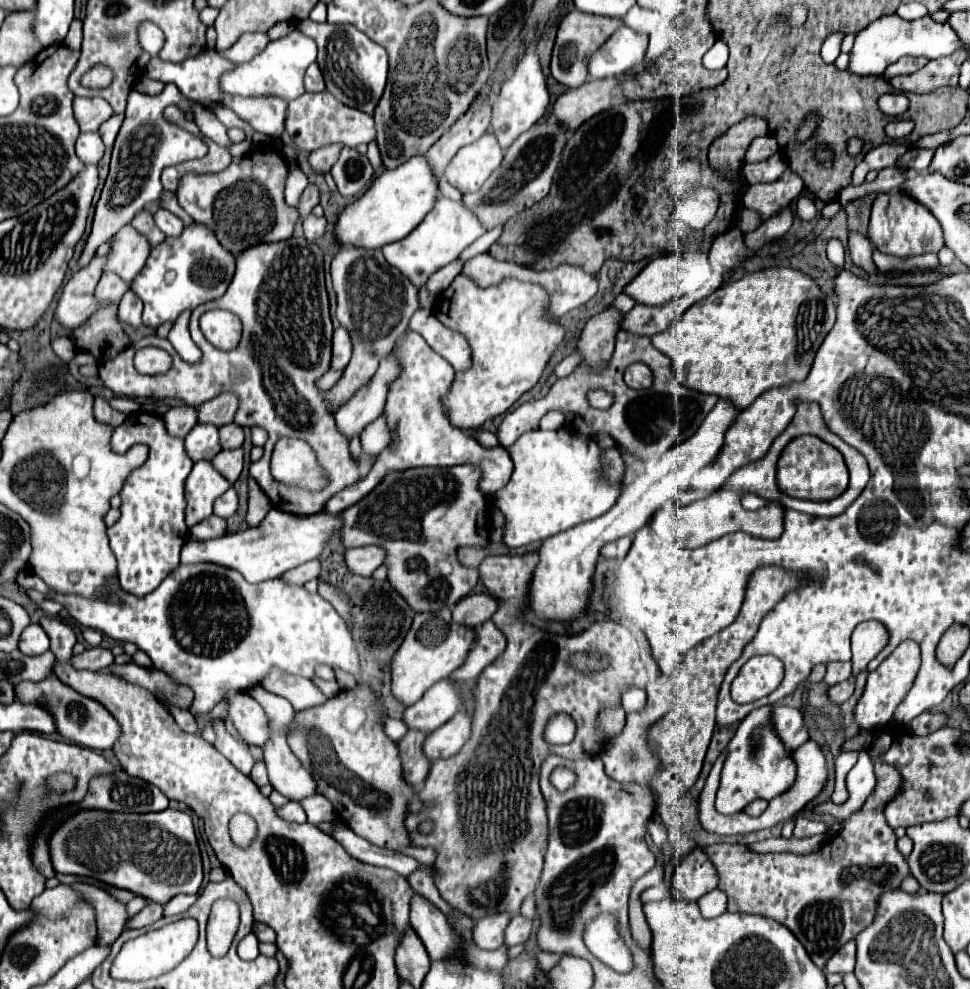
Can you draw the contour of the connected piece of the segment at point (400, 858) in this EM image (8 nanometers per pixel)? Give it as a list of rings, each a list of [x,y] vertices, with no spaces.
[[[333,820],[333,830],[331,830],[331,838],[335,838],[349,856],[353,856],[359,862],[367,862],[373,866],[383,866],[383,868],[391,868],[399,874],[409,876],[413,870],[421,868],[419,862],[415,862],[413,858],[407,858],[405,854],[387,850],[387,848],[379,848],[369,844],[367,840],[363,840],[361,836],[357,836],[355,832],[351,832],[343,822]]]

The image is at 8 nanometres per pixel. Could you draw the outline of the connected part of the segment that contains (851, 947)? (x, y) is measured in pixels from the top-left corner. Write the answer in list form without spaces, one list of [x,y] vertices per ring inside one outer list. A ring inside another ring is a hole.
[[[847,942],[845,946],[841,946],[825,964],[825,972],[853,972],[855,966],[855,942]]]

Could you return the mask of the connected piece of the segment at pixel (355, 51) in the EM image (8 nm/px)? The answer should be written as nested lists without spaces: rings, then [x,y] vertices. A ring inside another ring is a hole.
[[[301,20],[295,26],[305,36],[313,38],[317,44],[319,48],[317,64],[323,72],[327,90],[345,106],[363,110],[365,114],[373,114],[387,82],[389,64],[387,64],[387,52],[383,50],[383,46],[371,42],[361,30],[349,24],[329,24],[329,22],[317,24],[313,20]]]

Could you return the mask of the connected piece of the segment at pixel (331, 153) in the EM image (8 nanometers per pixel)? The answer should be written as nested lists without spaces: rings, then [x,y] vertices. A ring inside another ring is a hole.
[[[329,144],[329,146],[323,146],[321,150],[313,150],[309,156],[309,164],[313,166],[313,170],[327,172],[339,158],[341,148],[343,148],[343,144]]]

